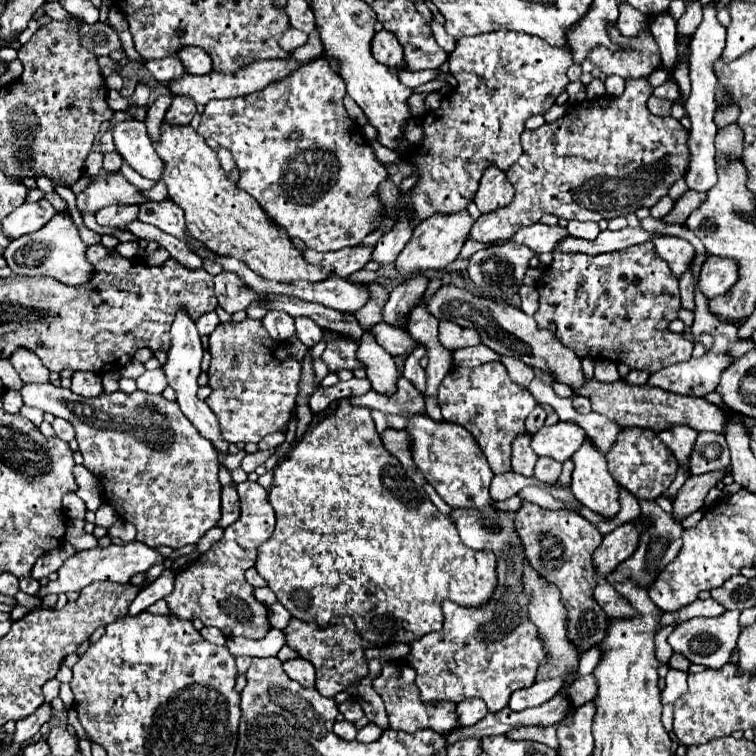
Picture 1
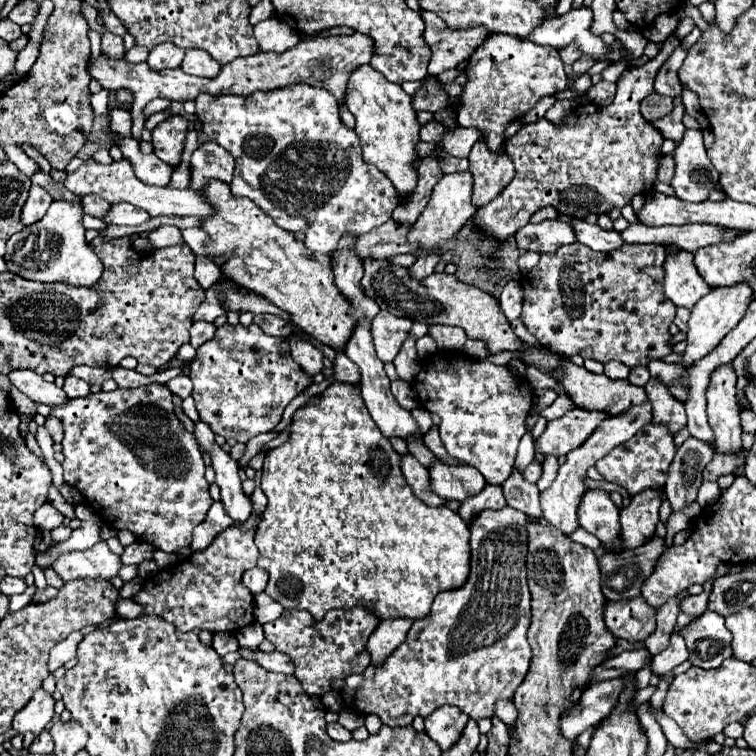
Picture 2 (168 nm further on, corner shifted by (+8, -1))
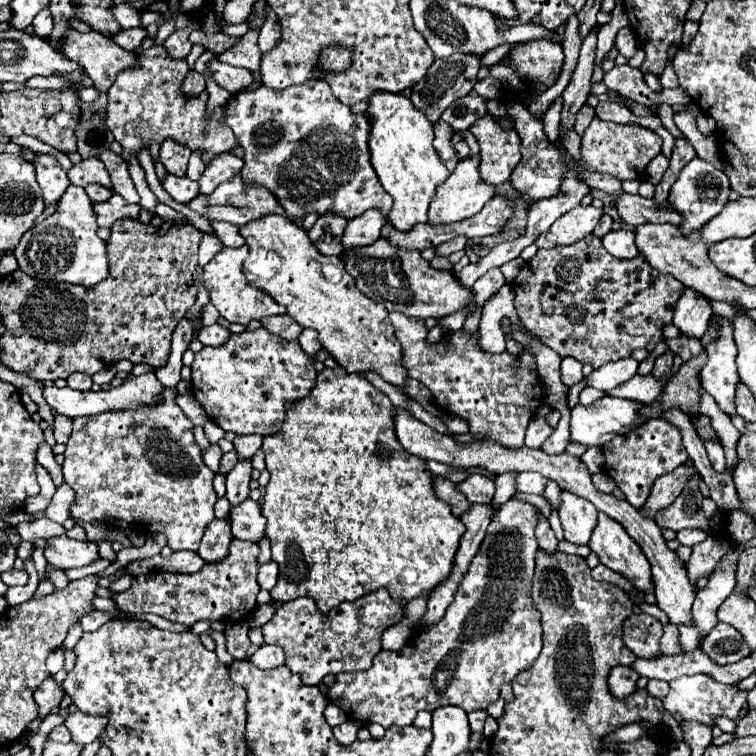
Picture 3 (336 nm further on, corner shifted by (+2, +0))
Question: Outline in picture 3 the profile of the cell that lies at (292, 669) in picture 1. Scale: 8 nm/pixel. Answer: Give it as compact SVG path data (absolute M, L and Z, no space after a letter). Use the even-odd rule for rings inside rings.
M263 645L257 653L249 657L249 661L259 669L275 669L285 663L285 653L277 645Z

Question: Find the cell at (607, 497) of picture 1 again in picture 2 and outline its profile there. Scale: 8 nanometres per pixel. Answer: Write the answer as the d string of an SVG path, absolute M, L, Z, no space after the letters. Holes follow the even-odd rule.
M601 488L587 490L577 508L579 524L595 534L603 544L615 548L619 544L619 508L613 504L609 492Z

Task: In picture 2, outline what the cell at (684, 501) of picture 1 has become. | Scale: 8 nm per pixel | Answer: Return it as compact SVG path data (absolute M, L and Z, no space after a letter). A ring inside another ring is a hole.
M745 450L739 456L729 456L729 454L715 454L713 460L705 466L703 470L703 480L717 480L723 474L731 474L741 470L745 464Z

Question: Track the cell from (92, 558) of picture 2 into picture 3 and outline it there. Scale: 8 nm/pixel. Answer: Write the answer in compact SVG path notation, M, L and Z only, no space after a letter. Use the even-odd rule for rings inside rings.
M59 535L47 541L43 553L47 563L59 569L85 567L97 559L97 545L91 541L73 541L67 535Z

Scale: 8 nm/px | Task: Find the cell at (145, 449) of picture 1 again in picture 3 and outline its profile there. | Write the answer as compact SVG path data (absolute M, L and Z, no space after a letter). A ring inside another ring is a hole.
M165 389L163 393L163 401L153 407L141 407L137 411L109 411L73 419L69 449L63 453L65 483L75 491L75 503L71 505L69 515L85 523L101 521L111 529L117 525L145 533L165 533L173 551L197 551L205 527L215 519L215 473L201 459L201 449L193 437L193 423L175 403L177 391Z

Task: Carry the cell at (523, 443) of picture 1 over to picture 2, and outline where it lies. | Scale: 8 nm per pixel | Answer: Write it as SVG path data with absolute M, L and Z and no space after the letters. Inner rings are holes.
M511 472L511 476L503 482L503 496L511 508L541 518L539 488L537 484L523 480L523 472Z

